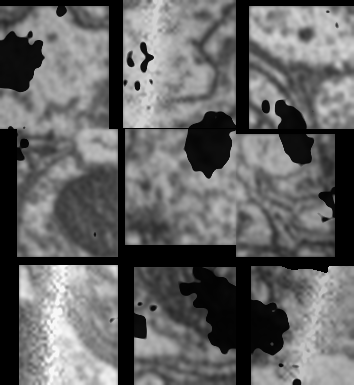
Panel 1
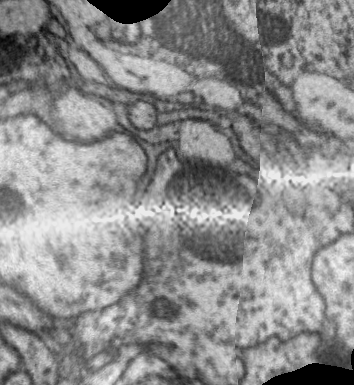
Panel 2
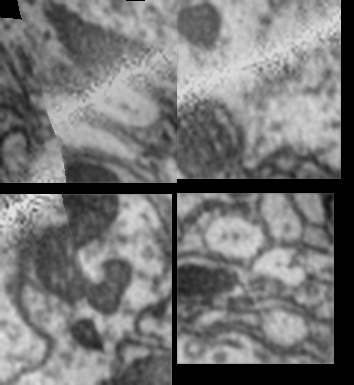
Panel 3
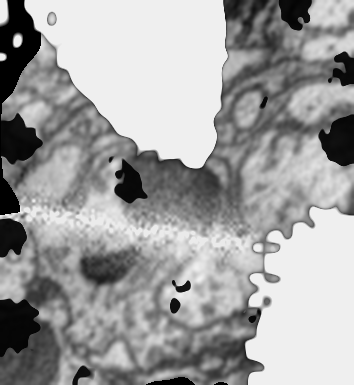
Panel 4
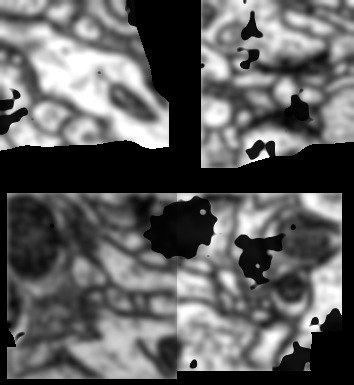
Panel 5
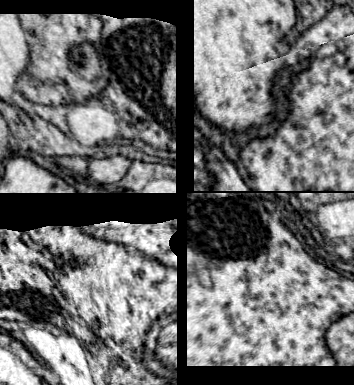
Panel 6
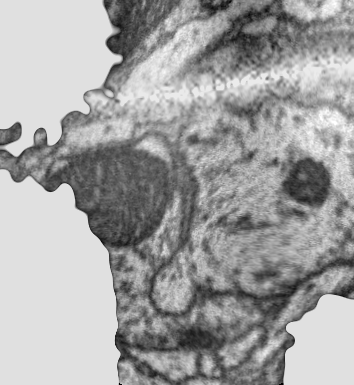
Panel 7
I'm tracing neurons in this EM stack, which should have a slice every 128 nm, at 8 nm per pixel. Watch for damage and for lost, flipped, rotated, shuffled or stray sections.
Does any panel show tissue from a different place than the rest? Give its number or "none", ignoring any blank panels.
5

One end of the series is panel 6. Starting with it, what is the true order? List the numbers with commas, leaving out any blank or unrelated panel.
6, 1, 2, 7, 4, 3

